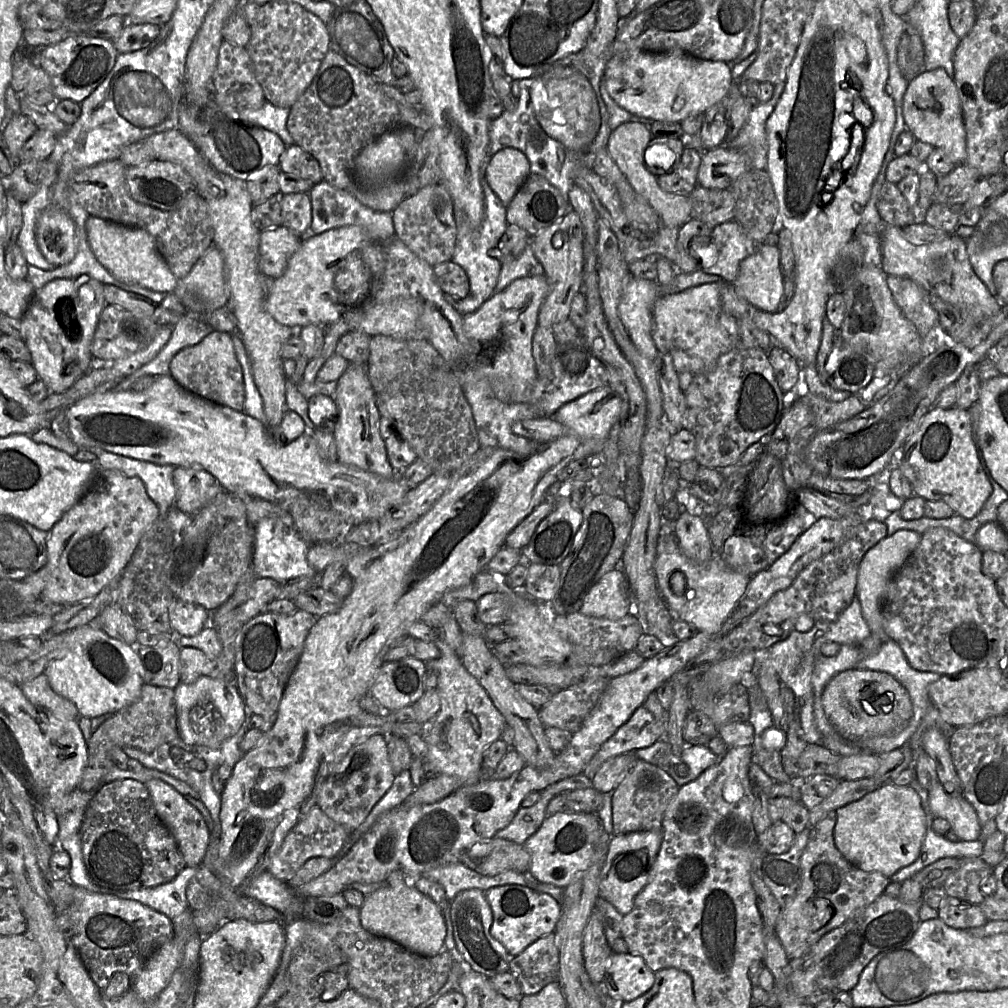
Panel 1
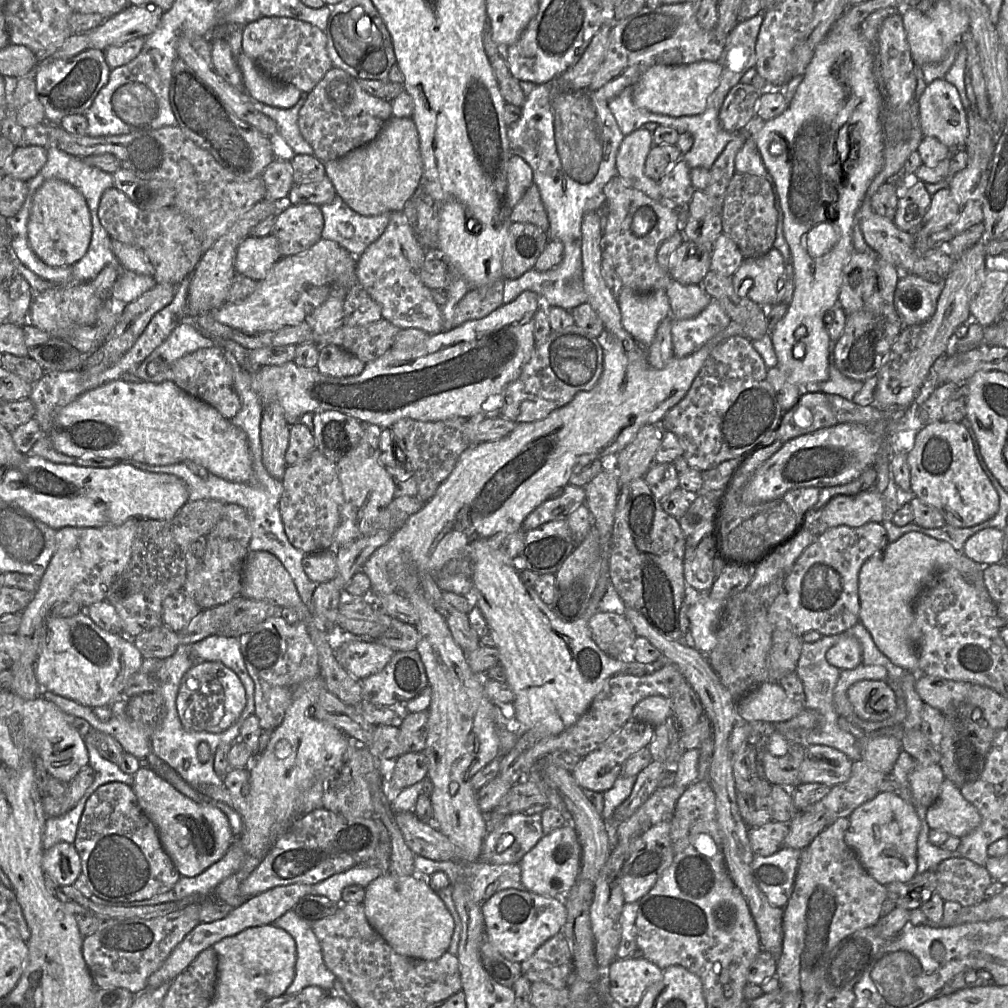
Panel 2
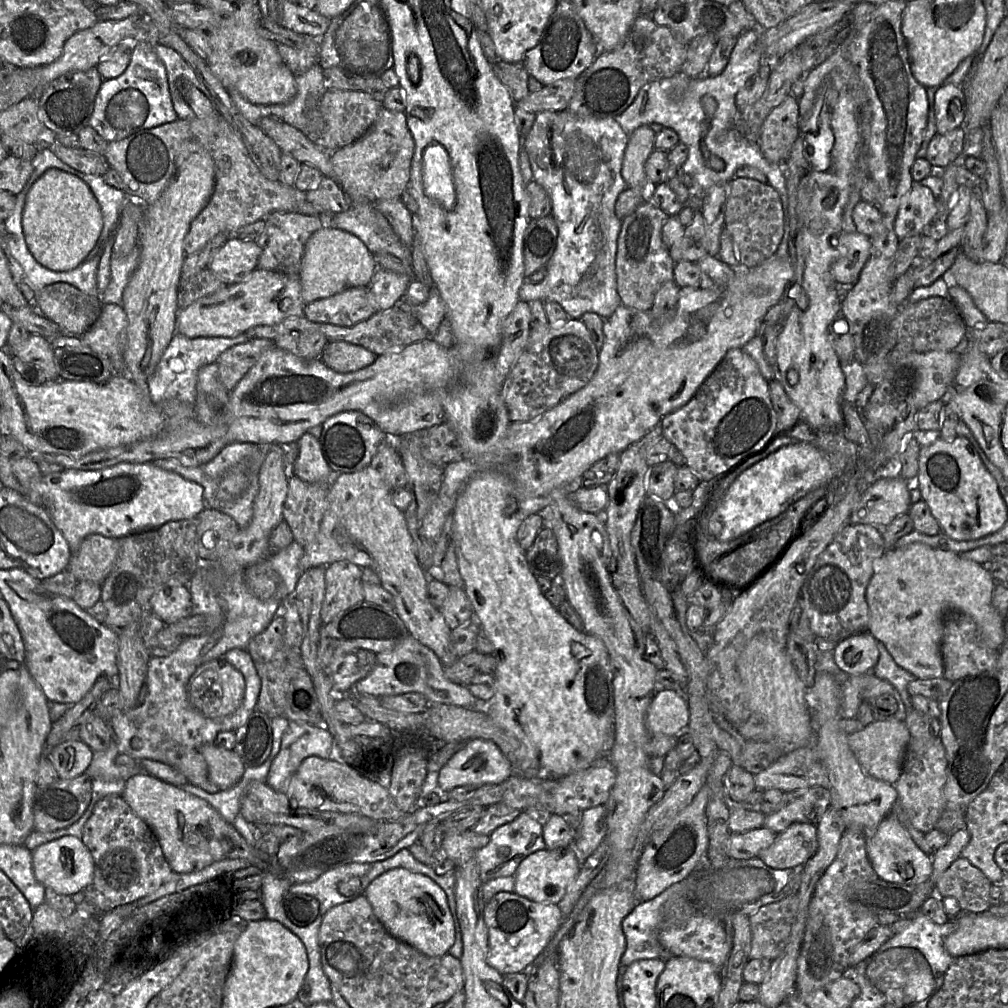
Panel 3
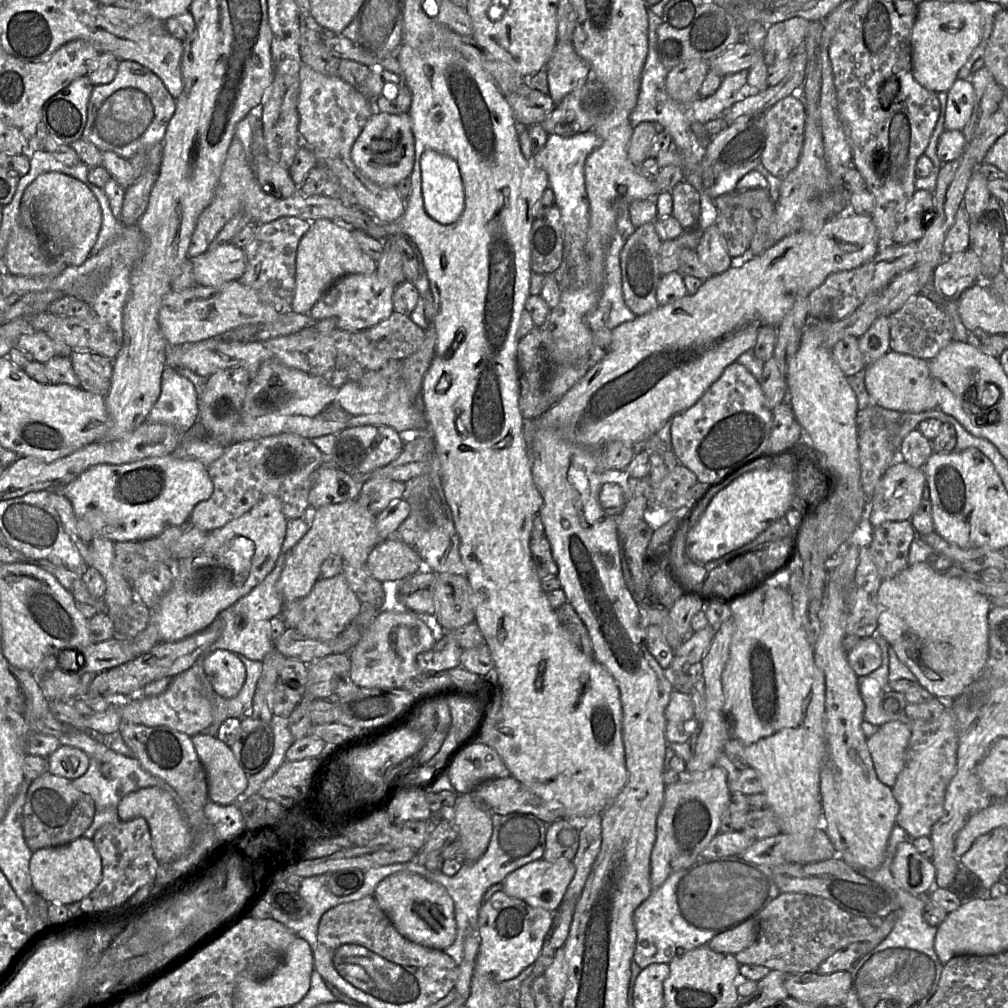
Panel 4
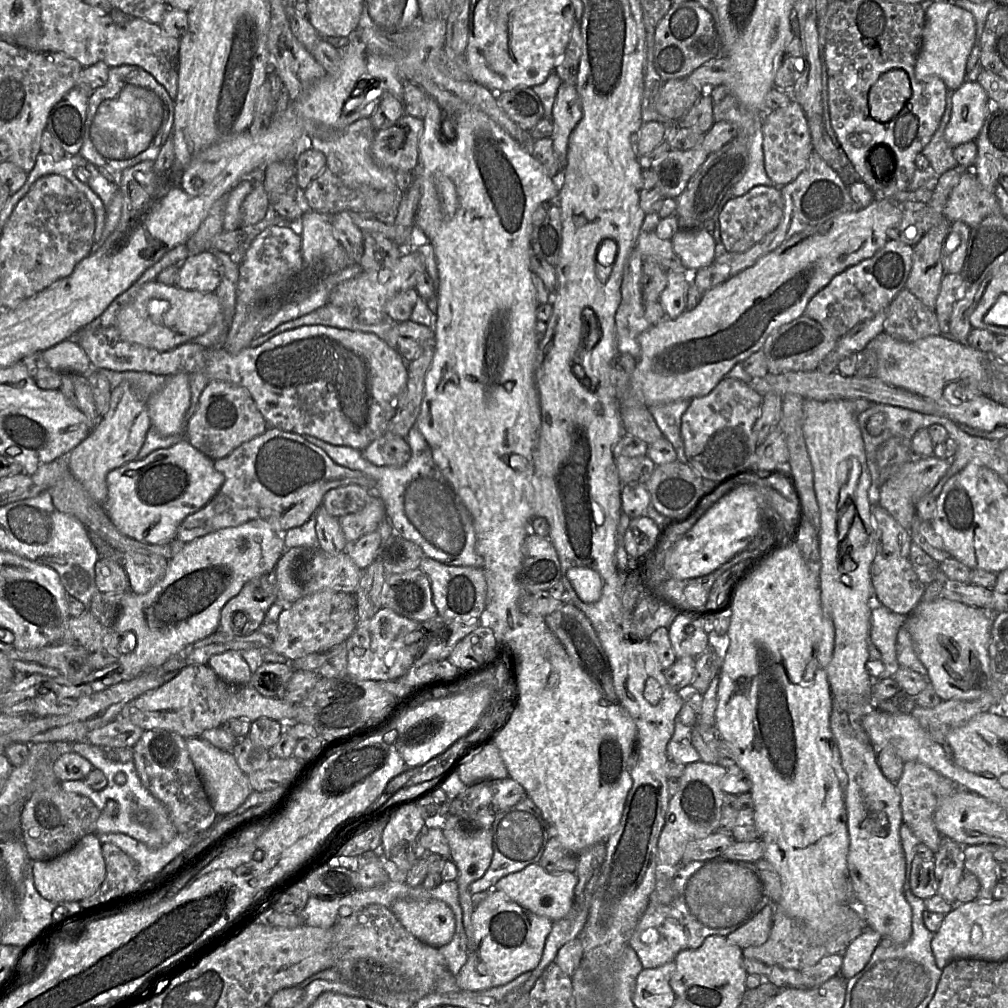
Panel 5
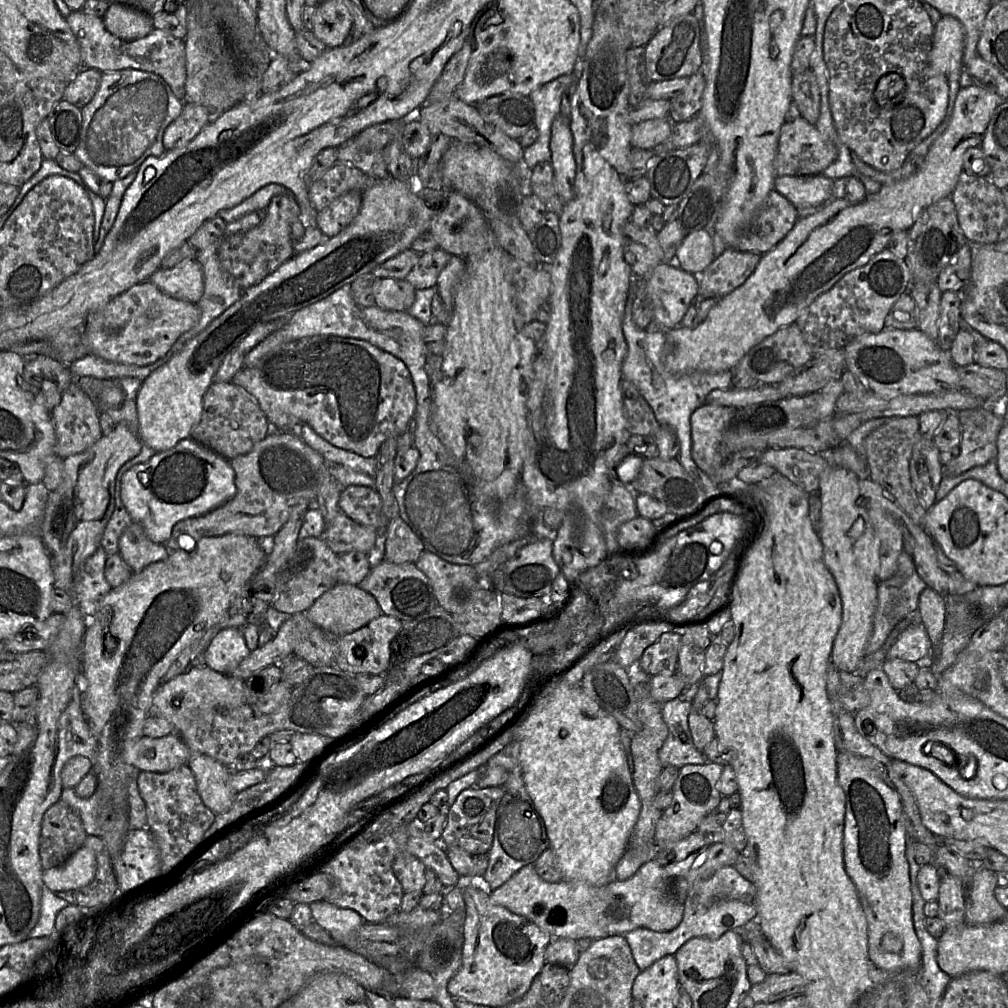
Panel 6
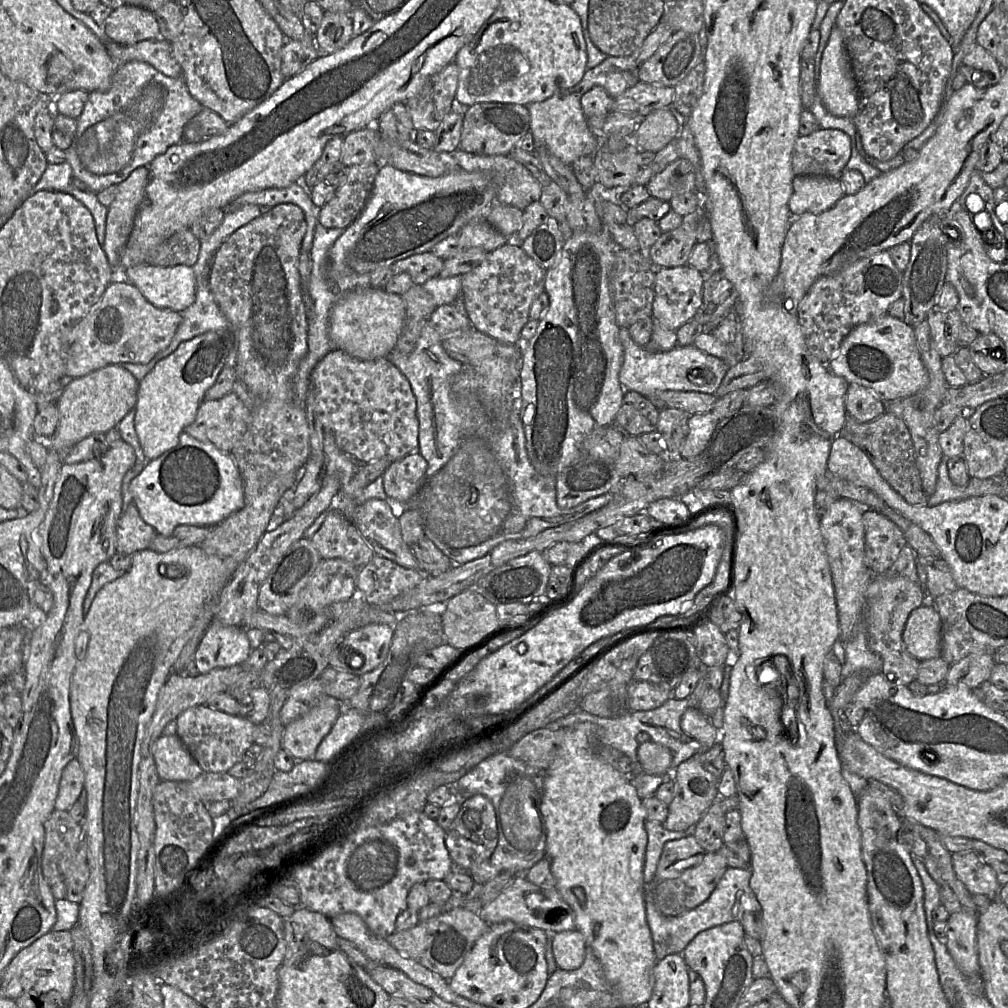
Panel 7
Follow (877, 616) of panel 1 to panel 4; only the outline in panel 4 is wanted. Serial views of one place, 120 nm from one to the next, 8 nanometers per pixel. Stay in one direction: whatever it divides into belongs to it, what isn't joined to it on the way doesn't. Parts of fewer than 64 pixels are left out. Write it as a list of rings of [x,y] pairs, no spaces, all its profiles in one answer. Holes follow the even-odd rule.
[[[925,562],[909,565],[893,578],[882,580],[878,595],[876,633],[895,650],[899,660],[916,676],[925,690],[940,700],[958,697],[967,686],[982,676],[989,653],[988,616],[991,599],[975,591],[965,578],[948,576]]]

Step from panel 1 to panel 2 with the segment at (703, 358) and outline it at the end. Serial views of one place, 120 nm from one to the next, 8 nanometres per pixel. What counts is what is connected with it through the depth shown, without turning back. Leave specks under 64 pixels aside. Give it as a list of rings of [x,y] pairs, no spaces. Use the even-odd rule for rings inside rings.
[[[712,299],[696,317],[686,320],[672,319],[671,334],[674,357],[686,357],[708,343],[731,323],[719,302]]]

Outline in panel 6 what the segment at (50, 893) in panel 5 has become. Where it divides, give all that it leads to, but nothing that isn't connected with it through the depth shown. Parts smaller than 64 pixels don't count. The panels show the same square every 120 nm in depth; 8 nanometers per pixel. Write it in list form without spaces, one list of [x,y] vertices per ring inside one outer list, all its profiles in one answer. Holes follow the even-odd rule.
[[[80,847],[66,862],[43,871],[43,884],[52,892],[75,891],[90,884],[96,874],[97,860],[94,852]]]

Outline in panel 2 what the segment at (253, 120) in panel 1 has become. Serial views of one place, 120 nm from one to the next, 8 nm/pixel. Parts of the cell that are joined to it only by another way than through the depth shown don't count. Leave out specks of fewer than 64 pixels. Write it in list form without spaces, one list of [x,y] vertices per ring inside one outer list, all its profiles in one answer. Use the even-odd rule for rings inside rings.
[[[302,93],[298,102],[290,108],[273,107],[252,99],[254,108],[270,117],[277,125],[278,142],[286,151],[295,154],[314,155],[313,148],[302,136],[299,126],[299,111],[305,103],[307,93]]]

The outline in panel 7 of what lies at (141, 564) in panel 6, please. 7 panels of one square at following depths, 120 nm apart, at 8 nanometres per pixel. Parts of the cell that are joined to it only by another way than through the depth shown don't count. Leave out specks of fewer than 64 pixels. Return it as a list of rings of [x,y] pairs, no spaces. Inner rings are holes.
[[[133,501],[120,515],[116,525],[116,551],[132,555],[149,549],[157,532],[140,516]]]

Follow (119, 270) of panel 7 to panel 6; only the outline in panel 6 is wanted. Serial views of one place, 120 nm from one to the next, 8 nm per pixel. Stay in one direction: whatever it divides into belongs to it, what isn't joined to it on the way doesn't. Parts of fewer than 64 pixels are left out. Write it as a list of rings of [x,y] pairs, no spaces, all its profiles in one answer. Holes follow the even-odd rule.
[[[196,258],[185,259],[171,268],[159,268],[148,280],[170,297],[194,304],[204,294],[203,270]]]

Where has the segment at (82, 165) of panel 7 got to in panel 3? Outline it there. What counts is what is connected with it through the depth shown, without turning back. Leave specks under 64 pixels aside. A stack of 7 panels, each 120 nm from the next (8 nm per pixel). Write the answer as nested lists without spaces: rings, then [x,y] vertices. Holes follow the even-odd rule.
[[[141,38],[135,40],[124,72],[116,78],[103,80],[100,86],[88,125],[107,142],[122,140],[137,131],[171,123],[178,118],[168,89],[166,69],[154,46]]]

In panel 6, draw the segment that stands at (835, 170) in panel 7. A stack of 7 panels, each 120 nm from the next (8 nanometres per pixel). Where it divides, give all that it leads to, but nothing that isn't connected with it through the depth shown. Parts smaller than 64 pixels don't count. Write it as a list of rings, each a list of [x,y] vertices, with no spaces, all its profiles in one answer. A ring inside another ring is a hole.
[[[801,116],[792,122],[785,122],[780,130],[774,169],[777,176],[810,176],[823,174],[838,156],[836,146],[825,139],[816,126]]]

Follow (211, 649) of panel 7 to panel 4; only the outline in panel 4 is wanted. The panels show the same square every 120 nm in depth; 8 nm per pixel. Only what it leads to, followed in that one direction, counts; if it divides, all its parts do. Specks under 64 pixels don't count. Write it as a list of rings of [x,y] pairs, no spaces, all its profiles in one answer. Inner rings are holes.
[[[217,649],[209,652],[202,662],[204,673],[215,694],[231,699],[242,690],[246,681],[246,667],[237,654]]]

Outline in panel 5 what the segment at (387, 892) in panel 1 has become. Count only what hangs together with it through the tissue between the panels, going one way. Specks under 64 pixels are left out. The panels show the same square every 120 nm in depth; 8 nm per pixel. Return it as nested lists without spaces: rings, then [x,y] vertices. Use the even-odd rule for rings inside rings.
[[[398,899],[390,907],[413,936],[435,948],[447,945],[455,933],[455,915],[440,900]]]

